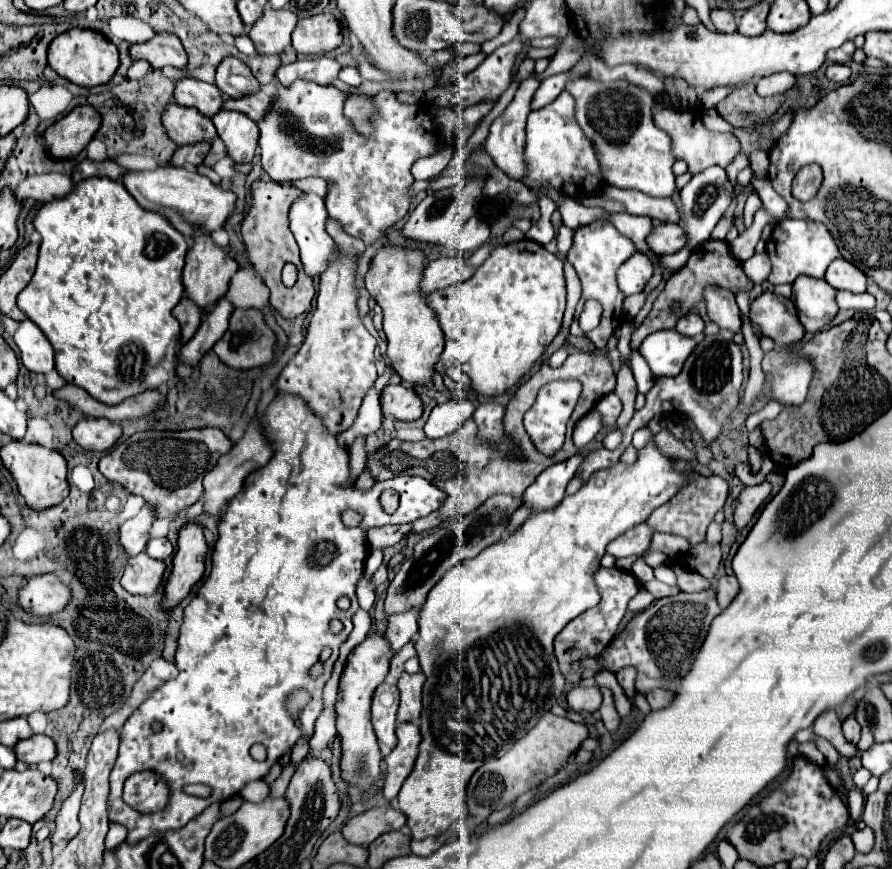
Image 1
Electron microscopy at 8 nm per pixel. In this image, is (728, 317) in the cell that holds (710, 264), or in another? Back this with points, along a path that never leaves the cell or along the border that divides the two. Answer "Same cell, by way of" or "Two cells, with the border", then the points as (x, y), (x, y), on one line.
Two cells, with the border (702, 301), (702, 291), (707, 286), (720, 286), (723, 288), (728, 288), (731, 292), (736, 293)

